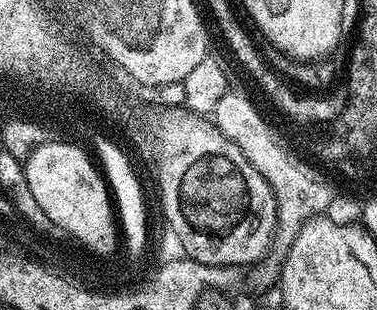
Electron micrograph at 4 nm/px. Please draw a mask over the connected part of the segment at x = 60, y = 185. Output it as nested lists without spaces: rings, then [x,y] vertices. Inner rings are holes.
[[[55,141],[41,143],[26,155],[24,174],[28,178],[29,189],[37,204],[41,206],[42,212],[53,220],[54,224],[60,226],[66,234],[77,234],[82,238],[83,243],[94,246],[95,250],[111,250],[114,239],[112,235],[117,230],[116,211],[113,209],[112,196],[109,187],[104,181],[104,175],[100,167],[93,161],[92,155],[87,155],[79,146],[74,146],[74,141]]]

